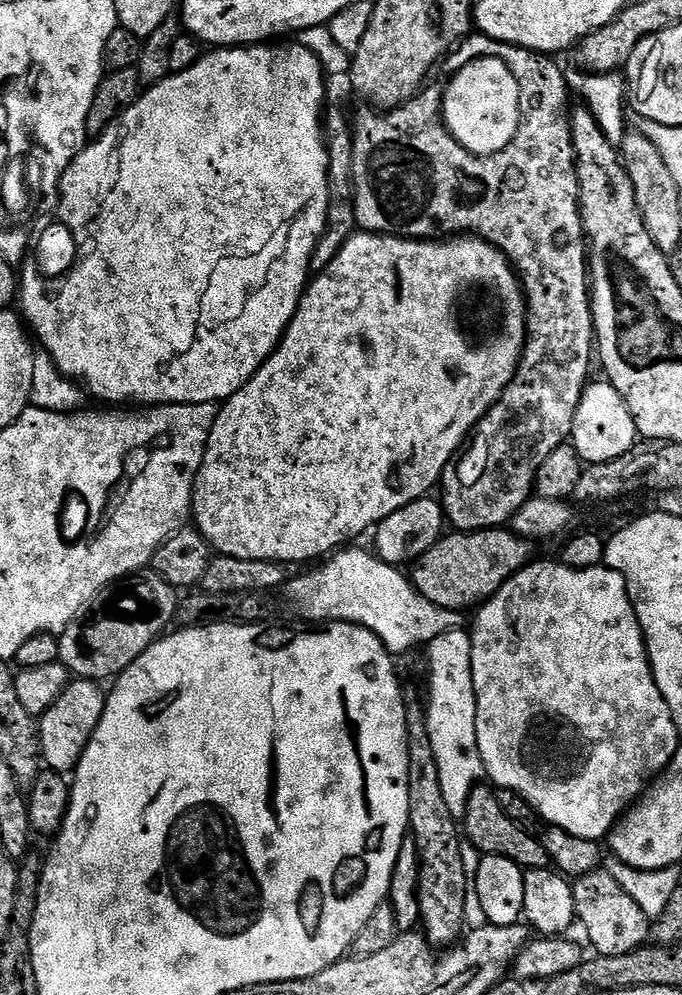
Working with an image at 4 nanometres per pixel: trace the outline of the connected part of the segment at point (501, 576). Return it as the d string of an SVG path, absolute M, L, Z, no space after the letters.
M484 529L478 532L450 532L441 537L434 547L420 556L413 565L412 581L417 592L428 601L434 602L442 609L465 611L468 607L485 603L505 584L510 577L525 567L533 556L531 543L517 536L515 532L506 529Z

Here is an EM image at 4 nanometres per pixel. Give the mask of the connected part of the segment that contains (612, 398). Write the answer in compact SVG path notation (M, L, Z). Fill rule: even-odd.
M607 382L589 383L580 399L570 437L570 443L581 461L585 465L610 462L610 458L618 458L629 452L637 442L638 433L634 418L618 390L614 390L614 386Z

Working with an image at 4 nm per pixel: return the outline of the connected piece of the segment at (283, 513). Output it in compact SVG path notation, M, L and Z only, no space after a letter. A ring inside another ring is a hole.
M357 231L356 235L348 239L342 246L342 250L338 250L334 262L330 262L330 266L326 266L323 272L311 277L308 287L304 290L304 296L300 300L296 317L288 323L284 337L280 339L280 345L272 351L268 361L229 400L223 401L222 407L217 411L216 421L210 430L204 461L200 467L200 473L196 476L196 485L192 491L192 520L196 531L203 534L204 541L208 543L213 553L243 560L275 560L285 566L300 564L303 560L316 562L343 549L349 542L355 541L352 540L355 536L362 535L367 528L368 531L375 529L380 521L390 514L394 514L394 510L402 510L402 506L406 506L410 502L425 499L431 493L428 491L431 488L433 491L439 485L440 477L443 476L446 466L453 463L454 457L461 451L462 445L469 439L470 433L479 424L481 418L500 401L500 395L504 393L506 386L514 378L516 368L520 365L520 355L524 353L524 341L527 339L528 306L524 303L524 290L520 287L520 278L516 275L512 263L493 244L487 244L485 240L473 238L468 234L461 235L459 238L444 238L439 242L433 242L431 240L410 240L403 236L377 236L371 232Z

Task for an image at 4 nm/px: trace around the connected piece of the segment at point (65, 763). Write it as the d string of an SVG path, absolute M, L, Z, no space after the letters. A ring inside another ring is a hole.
M73 679L62 694L38 720L40 755L51 771L61 774L75 773L78 762L104 713L106 692L97 681Z

